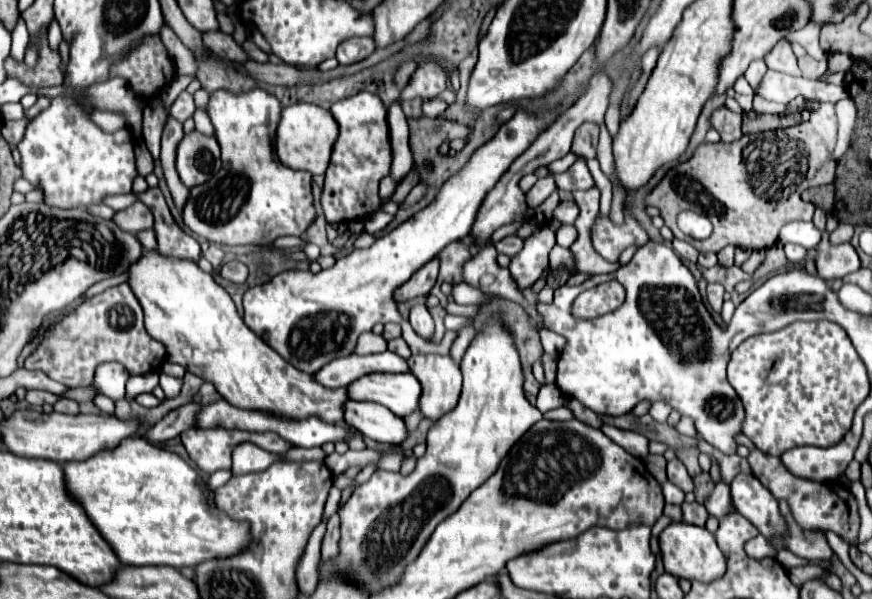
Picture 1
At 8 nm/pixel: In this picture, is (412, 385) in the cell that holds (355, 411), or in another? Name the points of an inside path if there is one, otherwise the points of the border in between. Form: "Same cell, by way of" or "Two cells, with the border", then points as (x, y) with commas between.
Two cells, with the border (349, 400), (379, 403), (380, 405), (387, 407), (392, 413), (394, 413), (394, 415), (397, 415), (398, 417), (402, 418)

